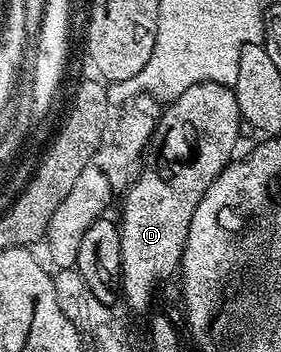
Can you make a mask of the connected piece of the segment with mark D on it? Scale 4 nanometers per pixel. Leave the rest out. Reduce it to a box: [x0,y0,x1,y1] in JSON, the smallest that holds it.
[121,83,243,314]

